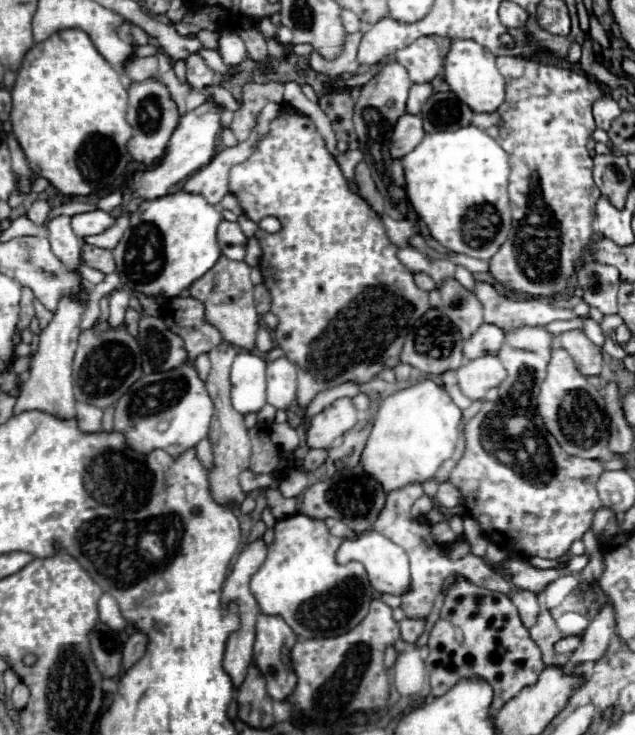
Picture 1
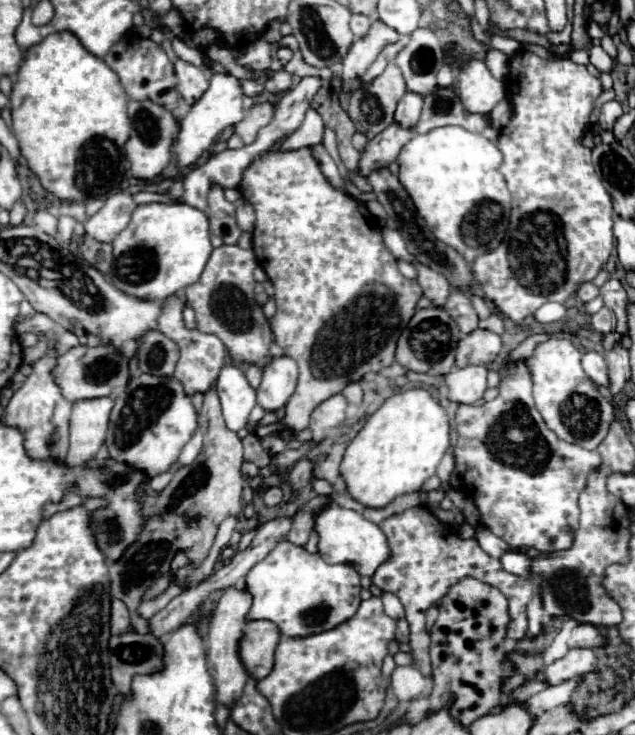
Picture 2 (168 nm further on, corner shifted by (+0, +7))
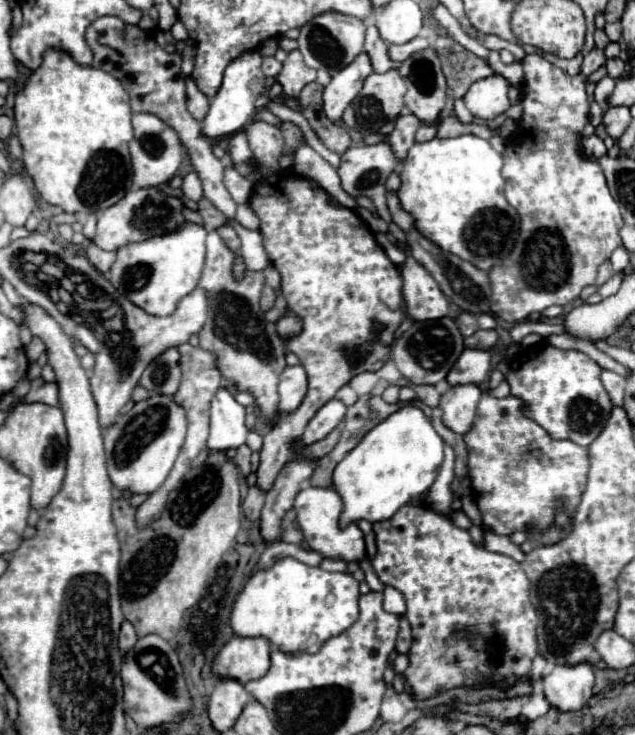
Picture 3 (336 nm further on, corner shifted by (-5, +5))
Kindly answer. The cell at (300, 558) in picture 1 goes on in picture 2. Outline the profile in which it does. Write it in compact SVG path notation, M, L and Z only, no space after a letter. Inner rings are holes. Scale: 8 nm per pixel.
M280 541L268 555L266 559L258 561L246 575L246 591L252 595L252 607L250 615L246 615L248 621L254 619L268 619L272 621L278 631L284 637L308 637L314 633L322 633L328 629L334 629L336 625L348 621L360 605L360 575L354 571L350 565L330 565L326 563L318 553L310 555L304 551L304 547Z

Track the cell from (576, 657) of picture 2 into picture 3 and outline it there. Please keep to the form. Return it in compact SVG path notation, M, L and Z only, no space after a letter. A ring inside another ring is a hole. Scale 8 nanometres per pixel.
M557 665L543 677L543 693L553 707L559 707L561 711L577 711L593 697L593 683L593 665Z

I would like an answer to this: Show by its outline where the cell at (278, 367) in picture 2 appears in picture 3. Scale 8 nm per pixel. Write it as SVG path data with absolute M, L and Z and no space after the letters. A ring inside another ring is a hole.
M301 365L285 367L279 383L279 413L287 415L295 411L307 393L307 375Z

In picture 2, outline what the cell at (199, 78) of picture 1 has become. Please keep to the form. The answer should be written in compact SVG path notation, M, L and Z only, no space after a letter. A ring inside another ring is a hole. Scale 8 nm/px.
M182 59L174 63L174 69L176 69L176 79L178 79L178 93L192 107L208 89L210 75L202 67L194 67Z

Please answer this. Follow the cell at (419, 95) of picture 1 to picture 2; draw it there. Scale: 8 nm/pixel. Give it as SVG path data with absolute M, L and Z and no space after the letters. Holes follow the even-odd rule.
M406 93L398 107L396 107L396 113L394 113L394 121L400 125L400 127L406 127L406 129L412 129L416 127L418 119L420 119L420 111L422 111L422 97L420 95L414 95L414 93Z

